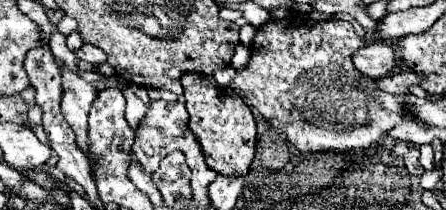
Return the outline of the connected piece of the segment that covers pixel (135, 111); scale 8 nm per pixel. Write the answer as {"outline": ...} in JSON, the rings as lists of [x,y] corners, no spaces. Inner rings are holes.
{"outline":[[[126,89],[126,91],[124,91],[124,97],[126,97],[126,101],[130,99],[130,101],[126,103],[126,121],[130,123],[130,127],[132,127],[132,125],[136,127],[138,121],[144,117],[146,107],[144,107],[144,103],[132,93],[132,89]]]}

